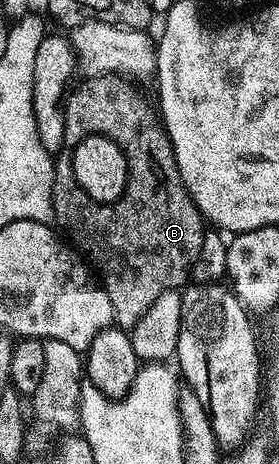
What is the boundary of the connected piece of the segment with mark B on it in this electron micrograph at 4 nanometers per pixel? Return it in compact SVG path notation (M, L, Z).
M92 76L81 82L83 84L78 89L75 87L64 100L66 117L62 148L73 150L88 135L104 135L116 142L127 160L126 192L112 204L97 204L90 200L88 194L82 192L82 188L74 180L70 162L55 163L53 223L65 233L68 240L70 235L69 243L96 269L97 279L108 294L108 302L112 302L114 324L123 330L131 330L162 294L166 291L179 291L191 279L190 271L202 252L204 217L180 178L174 148L166 137L165 127L162 127L157 117L153 117L149 108L142 104L134 90L135 85L121 76Z

